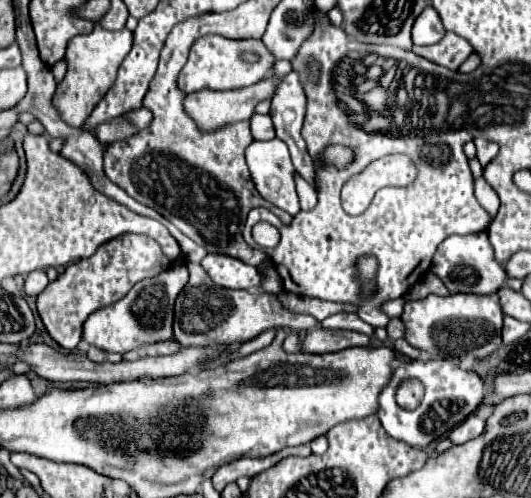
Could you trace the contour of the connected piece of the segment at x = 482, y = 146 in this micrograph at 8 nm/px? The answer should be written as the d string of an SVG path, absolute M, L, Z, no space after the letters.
M475 138L475 146L477 146L477 158L479 158L481 166L487 166L499 154L497 142L491 142L485 138Z

